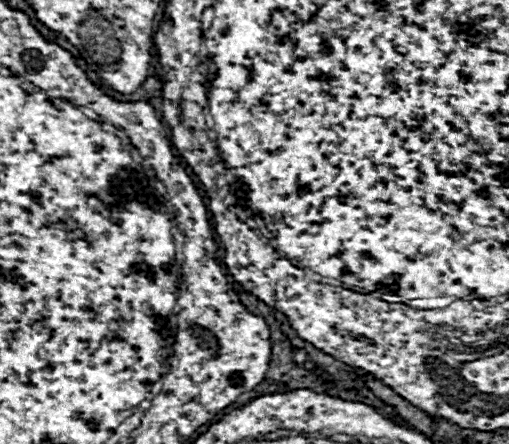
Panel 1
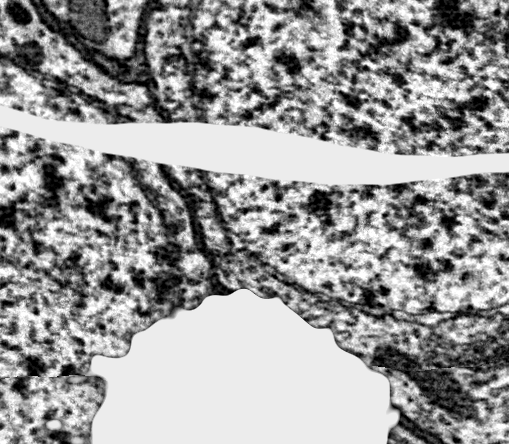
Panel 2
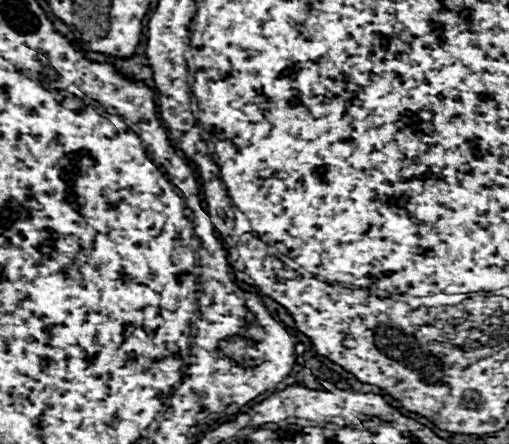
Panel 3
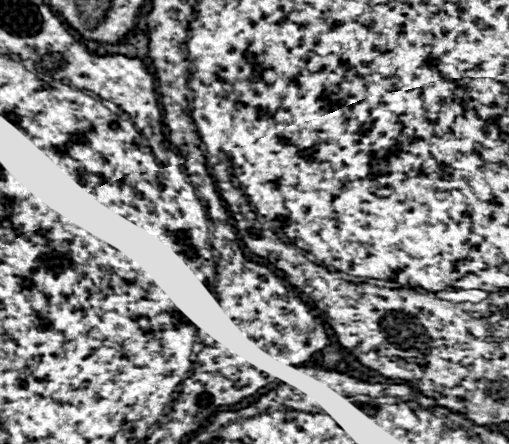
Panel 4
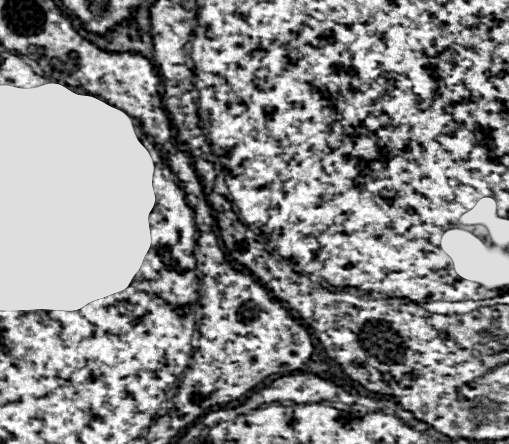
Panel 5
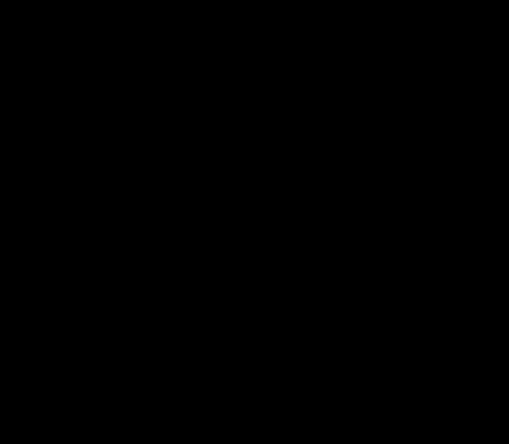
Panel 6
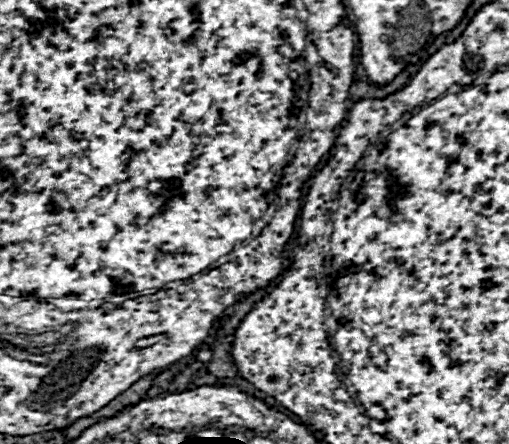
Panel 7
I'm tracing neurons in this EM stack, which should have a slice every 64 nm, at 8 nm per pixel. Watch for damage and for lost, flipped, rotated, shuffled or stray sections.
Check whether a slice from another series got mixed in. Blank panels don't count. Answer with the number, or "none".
none

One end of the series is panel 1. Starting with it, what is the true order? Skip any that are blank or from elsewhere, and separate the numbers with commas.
1, 7, 2, 3, 4, 5

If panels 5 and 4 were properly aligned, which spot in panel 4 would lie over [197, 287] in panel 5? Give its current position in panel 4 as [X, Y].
[216, 272]

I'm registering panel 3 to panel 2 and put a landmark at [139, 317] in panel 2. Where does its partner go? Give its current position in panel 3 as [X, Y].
[157, 309]

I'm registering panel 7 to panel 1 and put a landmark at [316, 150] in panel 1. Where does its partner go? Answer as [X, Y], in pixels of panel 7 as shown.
[192, 150]

